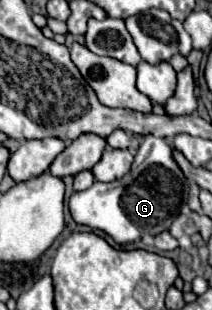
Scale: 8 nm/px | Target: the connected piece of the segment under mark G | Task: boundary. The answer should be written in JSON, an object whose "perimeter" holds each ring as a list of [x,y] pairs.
{"perimeter":[[[143,136],[131,172],[115,182],[93,182],[91,188],[73,192],[69,212],[77,224],[85,224],[107,232],[117,244],[129,244],[143,234],[159,234],[169,230],[183,202],[183,172],[171,156],[171,146],[163,138]]]}

